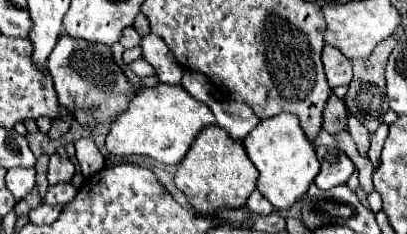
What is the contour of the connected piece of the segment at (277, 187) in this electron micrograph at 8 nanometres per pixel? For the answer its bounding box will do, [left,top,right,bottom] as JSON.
[243,114,319,210]

